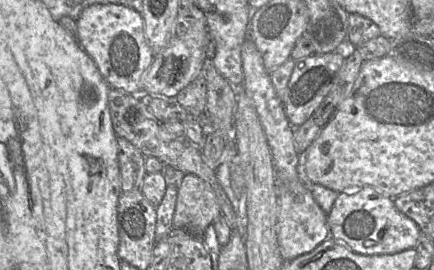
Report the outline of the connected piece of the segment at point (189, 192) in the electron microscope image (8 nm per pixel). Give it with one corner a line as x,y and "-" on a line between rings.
185,174
177,186
173,228
202,237
208,226
222,216
215,194
199,177

